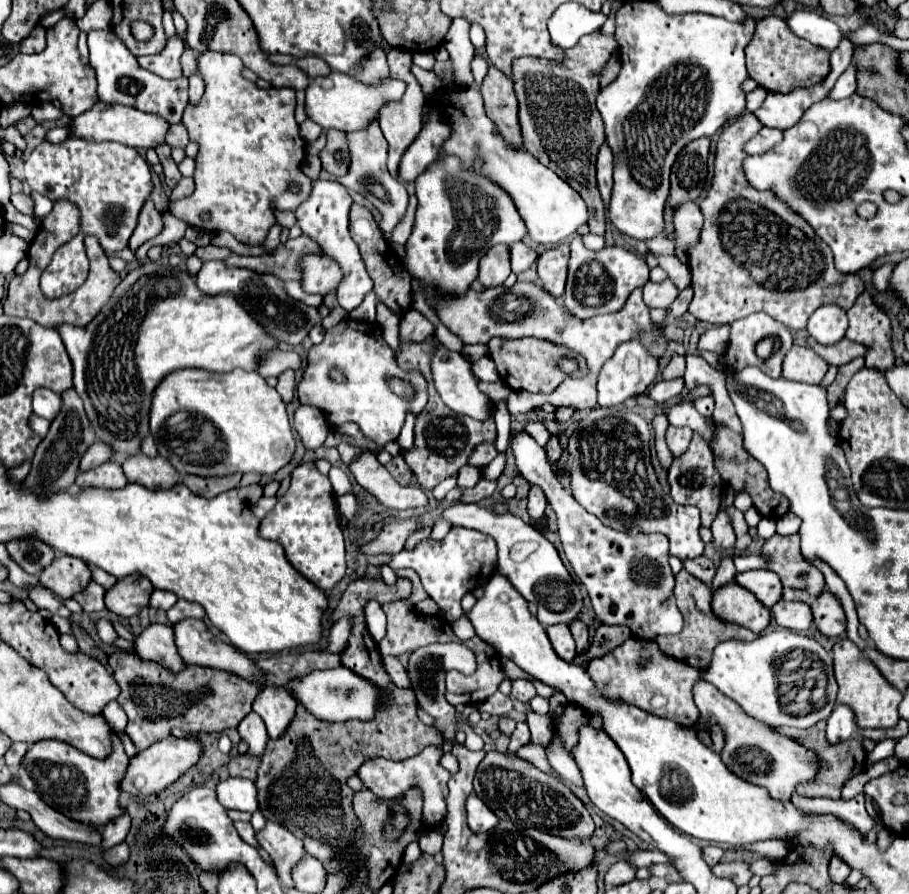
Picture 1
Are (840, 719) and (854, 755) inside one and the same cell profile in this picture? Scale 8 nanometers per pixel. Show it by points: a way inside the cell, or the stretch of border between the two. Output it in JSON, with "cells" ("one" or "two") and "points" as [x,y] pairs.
{"cells":"two","points":[[825,721],[825,736],[828,740],[828,743],[843,743],[844,741],[851,739],[851,736],[856,735]]}

